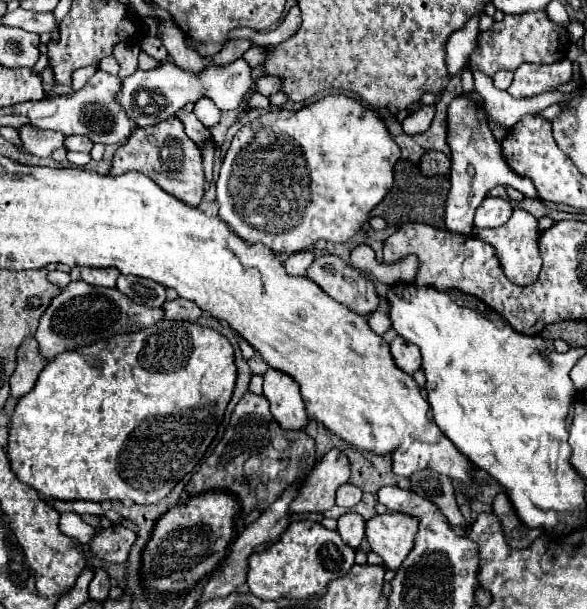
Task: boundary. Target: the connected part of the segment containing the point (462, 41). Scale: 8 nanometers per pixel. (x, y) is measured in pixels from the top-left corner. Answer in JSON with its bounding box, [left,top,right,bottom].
[445,17,479,77]

